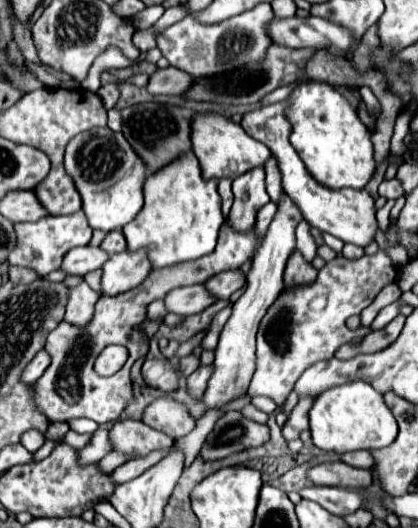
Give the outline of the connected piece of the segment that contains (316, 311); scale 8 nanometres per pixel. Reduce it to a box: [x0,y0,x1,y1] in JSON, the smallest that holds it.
[248,248,398,408]

